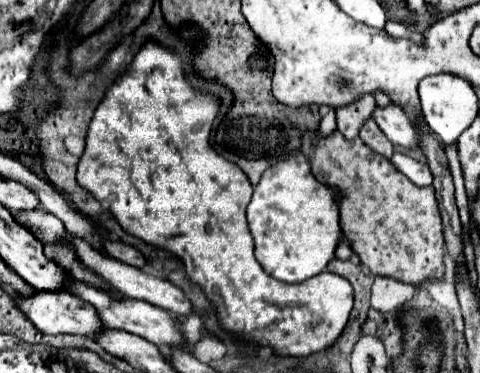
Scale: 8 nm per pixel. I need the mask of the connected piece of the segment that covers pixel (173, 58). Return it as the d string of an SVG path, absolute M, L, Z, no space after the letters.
M147 42L131 62L129 70L115 80L103 102L97 106L89 126L87 146L79 162L77 182L99 202L109 202L109 212L121 228L153 246L173 252L183 260L189 280L199 284L217 306L221 326L247 342L273 348L279 356L309 356L333 346L343 332L353 308L353 286L333 274L321 272L303 284L283 284L263 272L253 256L253 238L247 228L245 210L253 196L243 170L209 146L211 124L219 100L189 86L181 58L165 46Z

